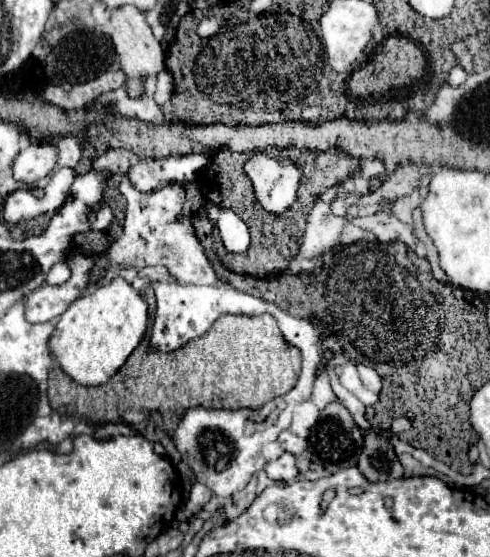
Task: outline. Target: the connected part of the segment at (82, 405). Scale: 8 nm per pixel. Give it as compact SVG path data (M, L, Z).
M270 313L254 317L220 315L206 335L192 339L178 351L150 351L150 335L146 335L120 371L98 387L82 387L60 367L50 369L48 397L54 409L90 423L120 421L126 409L144 409L148 413L144 425L156 429L156 425L160 427L170 419L178 419L182 411L198 405L258 409L296 385L300 361L300 349L284 339L278 321Z

